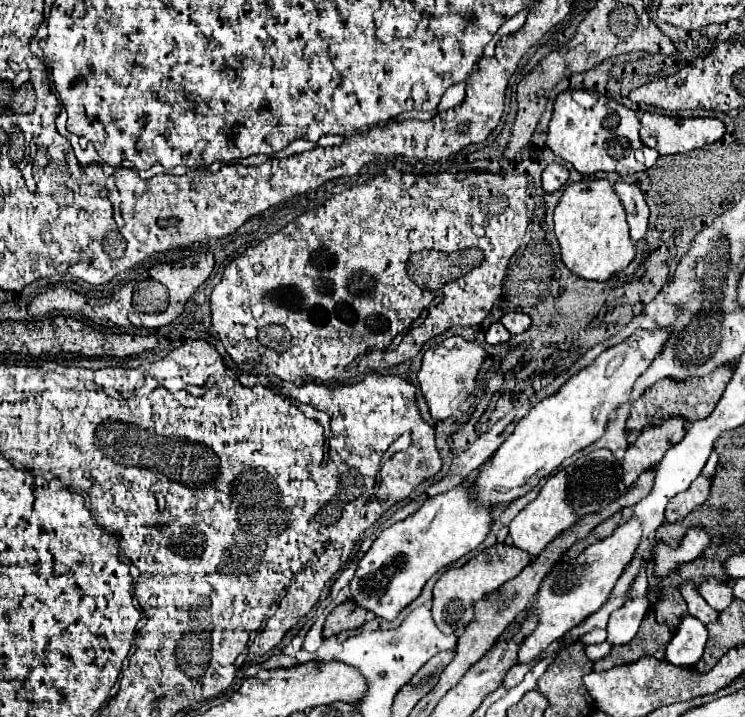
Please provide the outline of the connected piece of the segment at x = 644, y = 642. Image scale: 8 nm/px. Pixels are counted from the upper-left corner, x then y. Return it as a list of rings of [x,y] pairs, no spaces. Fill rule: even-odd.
[[[649,610],[639,626],[637,636],[627,644],[627,646],[613,646],[611,654],[607,654],[605,658],[595,662],[595,670],[597,672],[605,672],[611,670],[615,666],[621,664],[631,664],[637,662],[643,656],[655,656],[659,660],[665,658],[665,646],[669,644],[673,632],[669,630],[667,624],[659,624],[655,620],[653,610]]]

